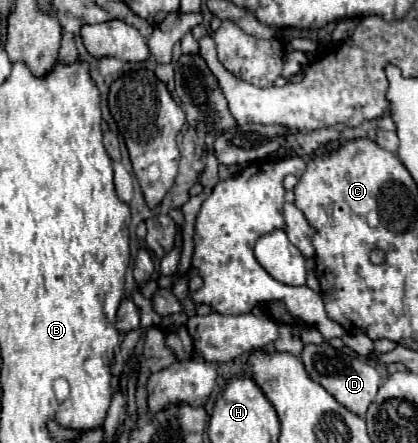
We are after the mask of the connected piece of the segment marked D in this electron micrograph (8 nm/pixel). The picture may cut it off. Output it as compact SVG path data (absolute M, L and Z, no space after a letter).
M307 344L301 352L301 360L303 360L303 366L305 366L311 380L321 384L347 410L351 410L353 414L365 418L365 412L367 412L369 404L375 400L377 390L379 390L379 382L381 382L379 372L371 364L359 360L357 356L351 358L347 354L341 354L339 350L329 348L325 344L321 344L321 346Z

